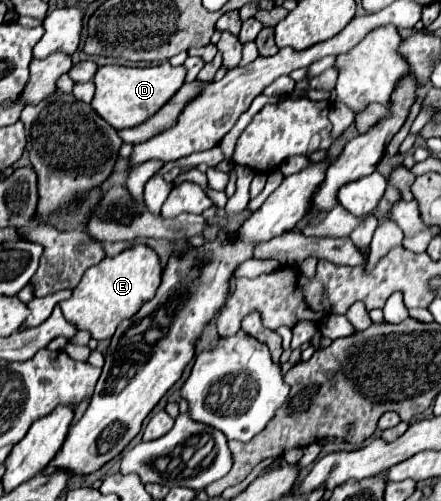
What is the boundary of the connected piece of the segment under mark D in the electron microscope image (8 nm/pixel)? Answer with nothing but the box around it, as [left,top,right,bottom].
[92,62,186,130]

